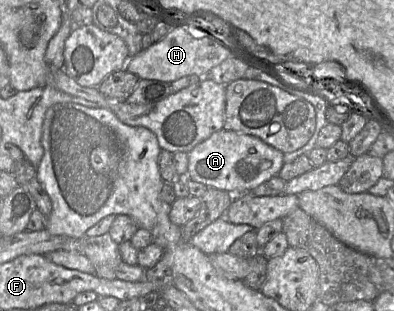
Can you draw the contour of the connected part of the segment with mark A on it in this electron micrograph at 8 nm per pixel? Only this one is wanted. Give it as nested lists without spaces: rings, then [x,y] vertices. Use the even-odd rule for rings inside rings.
[[[222,129],[188,152],[188,175],[208,188],[227,191],[233,195],[250,193],[254,188],[278,176],[284,153],[260,138]]]

